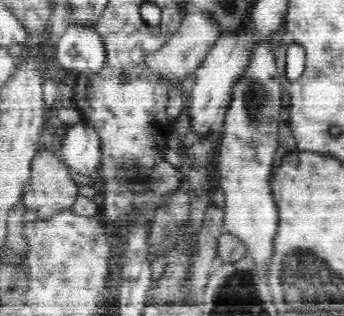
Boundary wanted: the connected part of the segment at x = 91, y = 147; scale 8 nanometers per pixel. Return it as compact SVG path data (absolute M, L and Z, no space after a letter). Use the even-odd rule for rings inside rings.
M81 122L70 126L59 157L73 173L96 176L100 171L102 155L101 139L93 127Z

